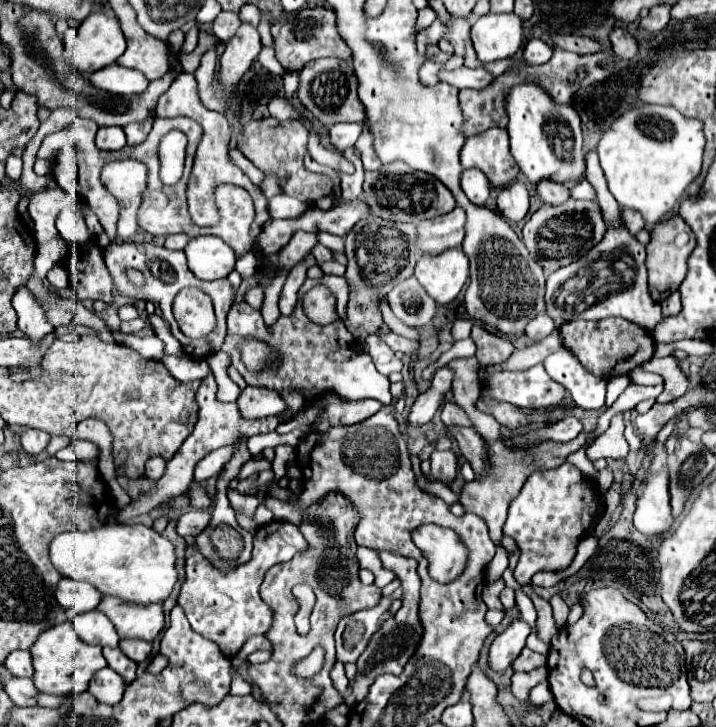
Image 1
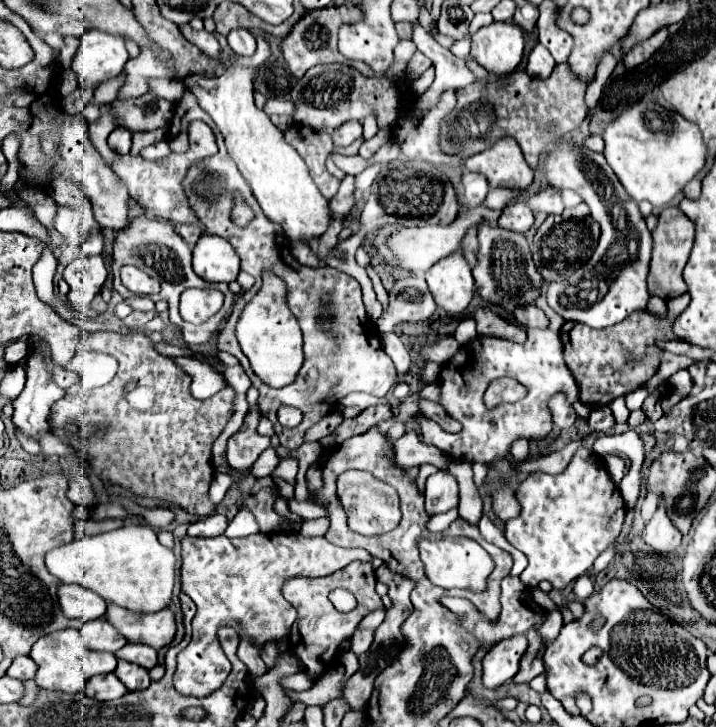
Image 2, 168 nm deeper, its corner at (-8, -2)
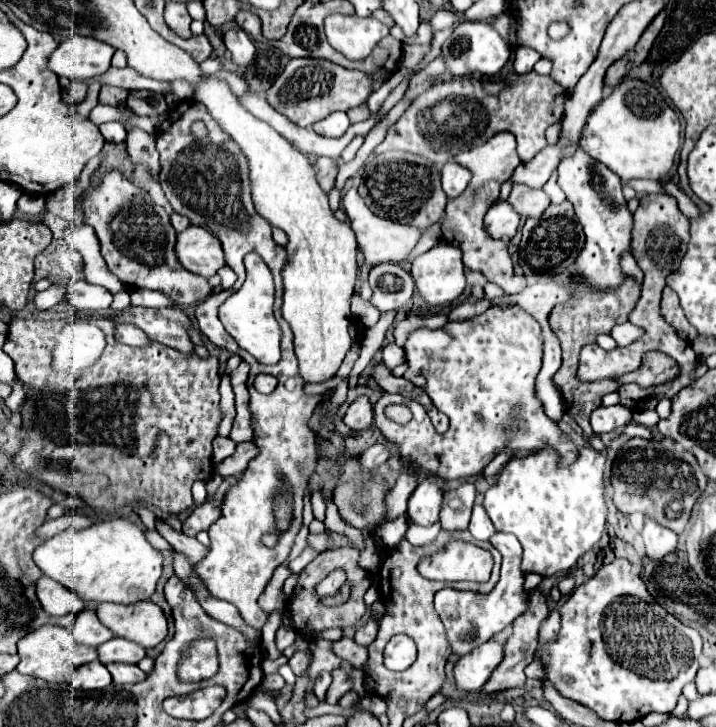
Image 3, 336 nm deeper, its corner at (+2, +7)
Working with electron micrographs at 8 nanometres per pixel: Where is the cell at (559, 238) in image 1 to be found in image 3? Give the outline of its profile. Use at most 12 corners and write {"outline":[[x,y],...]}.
{"outline":[[572,204],[522,226],[526,274],[564,274],[584,248]]}

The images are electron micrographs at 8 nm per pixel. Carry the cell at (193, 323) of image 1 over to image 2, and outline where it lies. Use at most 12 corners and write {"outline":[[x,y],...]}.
{"outline":[[186,289],[184,321],[200,325],[222,307],[216,289]]}

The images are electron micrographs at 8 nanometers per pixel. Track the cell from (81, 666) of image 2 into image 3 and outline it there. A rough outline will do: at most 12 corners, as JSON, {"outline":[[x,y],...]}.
{"outline":[[42,626],[18,642],[16,670],[68,682],[98,658],[60,626]]}

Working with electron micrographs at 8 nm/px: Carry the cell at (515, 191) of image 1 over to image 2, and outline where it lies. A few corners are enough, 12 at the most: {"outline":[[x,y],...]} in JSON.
{"outline":[[518,199],[502,209],[498,225],[518,233],[534,223],[528,203]]}

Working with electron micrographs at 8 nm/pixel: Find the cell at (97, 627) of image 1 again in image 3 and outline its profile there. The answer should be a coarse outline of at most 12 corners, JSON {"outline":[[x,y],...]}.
{"outline":[[84,608],[72,628],[78,644],[100,646],[114,634]]}

